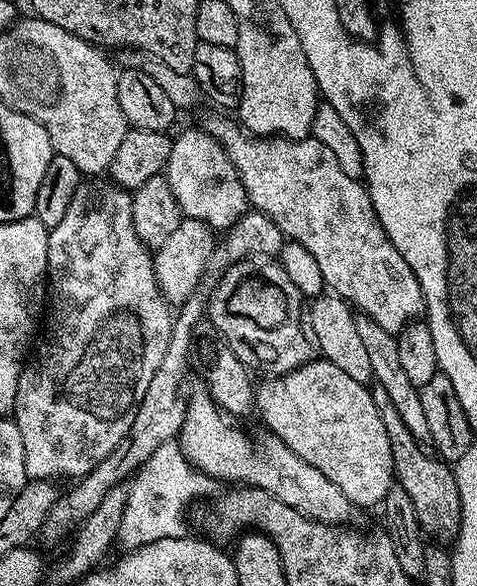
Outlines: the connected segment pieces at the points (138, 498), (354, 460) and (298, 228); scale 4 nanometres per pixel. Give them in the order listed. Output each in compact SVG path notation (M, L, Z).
M168 440L158 446L150 458L146 458L127 485L128 497L122 510L122 520L118 522L116 544L122 546L124 552L133 552L142 546L150 546L150 542L162 542L162 538L185 535L189 528L184 521L184 511L191 506L192 500L199 496L211 497L217 488L217 481L192 467L176 440Z
M313 358L310 363L287 372L285 376L273 376L263 381L265 384L255 389L254 404L260 408L260 416L271 435L282 438L302 462L310 462L314 470L326 474L346 498L357 508L375 509L386 498L392 488L396 471L390 450L389 435L382 424L378 406L374 404L371 391L365 385L354 382L350 374L338 370L330 361Z
M216 115L220 116L205 118L203 131L209 132L224 147L230 162L234 162L240 171L240 181L248 195L249 205L255 211L269 216L289 241L300 243L310 254L314 254L321 278L335 295L348 301L357 313L378 322L382 330L393 334L399 334L409 322L424 312L422 286L418 286L414 270L410 270L406 258L398 254L386 230L382 230L367 187L342 171L342 165L338 163L338 157L330 150L330 146L311 138L287 140L284 136L254 136L245 132L233 117L232 121L228 117L231 115Z

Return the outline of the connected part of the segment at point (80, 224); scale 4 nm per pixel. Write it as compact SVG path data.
M88 178L81 182L78 190L74 190L74 198L70 198L70 207L66 209L66 215L62 217L62 222L58 222L58 226L51 228L48 233L48 275L46 277L46 288L50 293L50 299L46 304L48 333L45 334L40 349L38 349L39 344L35 349L35 352L37 351L36 360L29 359L23 365L18 378L14 430L18 434L22 434L26 472L29 479L77 479L89 473L98 462L108 457L127 437L130 426L134 422L134 414L138 414L138 406L146 395L146 389L150 386L150 378L154 378L158 366L162 366L162 354L166 354L166 346L170 342L172 333L174 312L164 295L160 293L160 287L156 281L156 271L152 265L153 259L153 253L148 245L143 244L136 237L132 218L132 192L127 188L119 188L108 178Z

